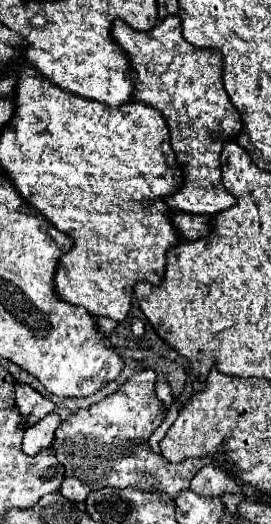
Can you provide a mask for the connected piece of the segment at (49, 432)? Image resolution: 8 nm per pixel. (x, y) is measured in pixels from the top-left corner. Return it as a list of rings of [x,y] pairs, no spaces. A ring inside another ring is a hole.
[[[49,413],[47,417],[43,417],[41,421],[37,421],[35,425],[31,425],[29,429],[25,429],[25,437],[23,437],[23,451],[27,455],[35,455],[39,453],[43,447],[51,445],[55,439],[55,429],[59,427],[61,417],[57,413]]]

